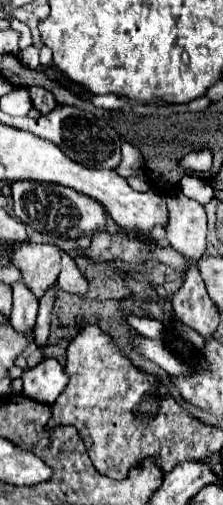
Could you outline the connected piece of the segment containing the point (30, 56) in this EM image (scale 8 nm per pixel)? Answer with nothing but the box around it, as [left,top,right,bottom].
[18,47,40,69]

